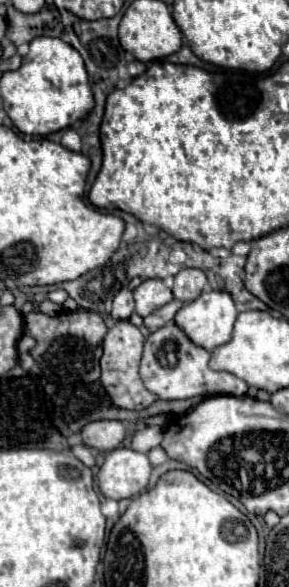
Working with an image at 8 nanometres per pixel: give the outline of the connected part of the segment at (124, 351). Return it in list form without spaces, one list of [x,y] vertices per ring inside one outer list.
[[[129,320],[115,322],[115,326],[107,332],[107,336],[103,340],[101,384],[117,408],[143,410],[157,400],[157,396],[153,392],[149,392],[139,378],[139,360],[141,360],[141,352],[143,352],[143,342],[145,342],[143,334]]]

